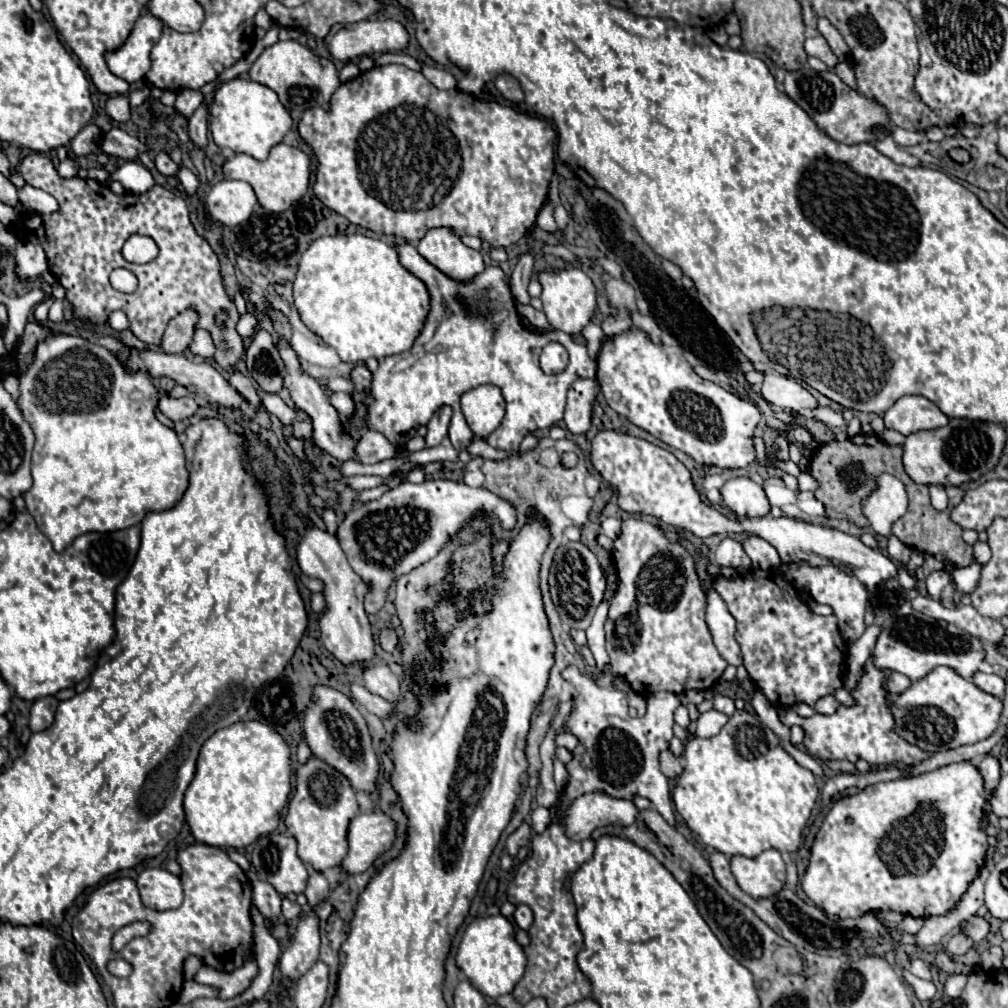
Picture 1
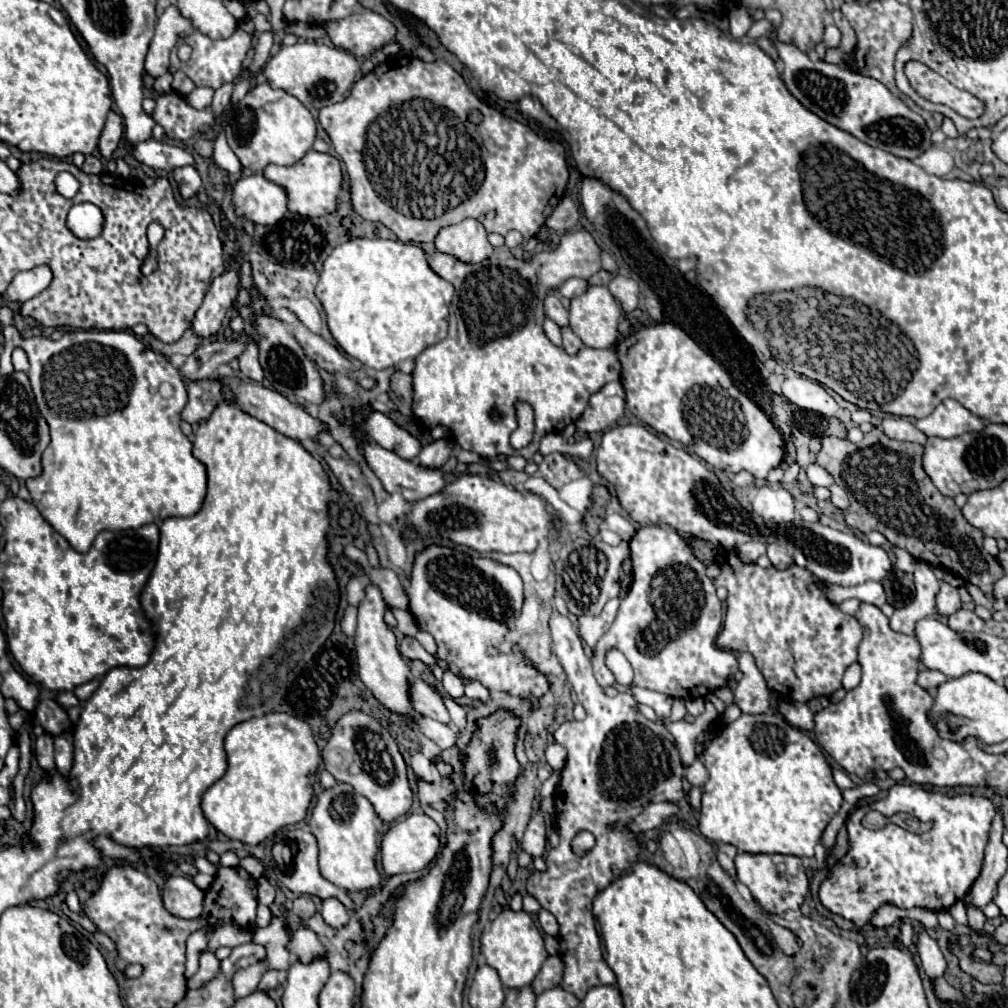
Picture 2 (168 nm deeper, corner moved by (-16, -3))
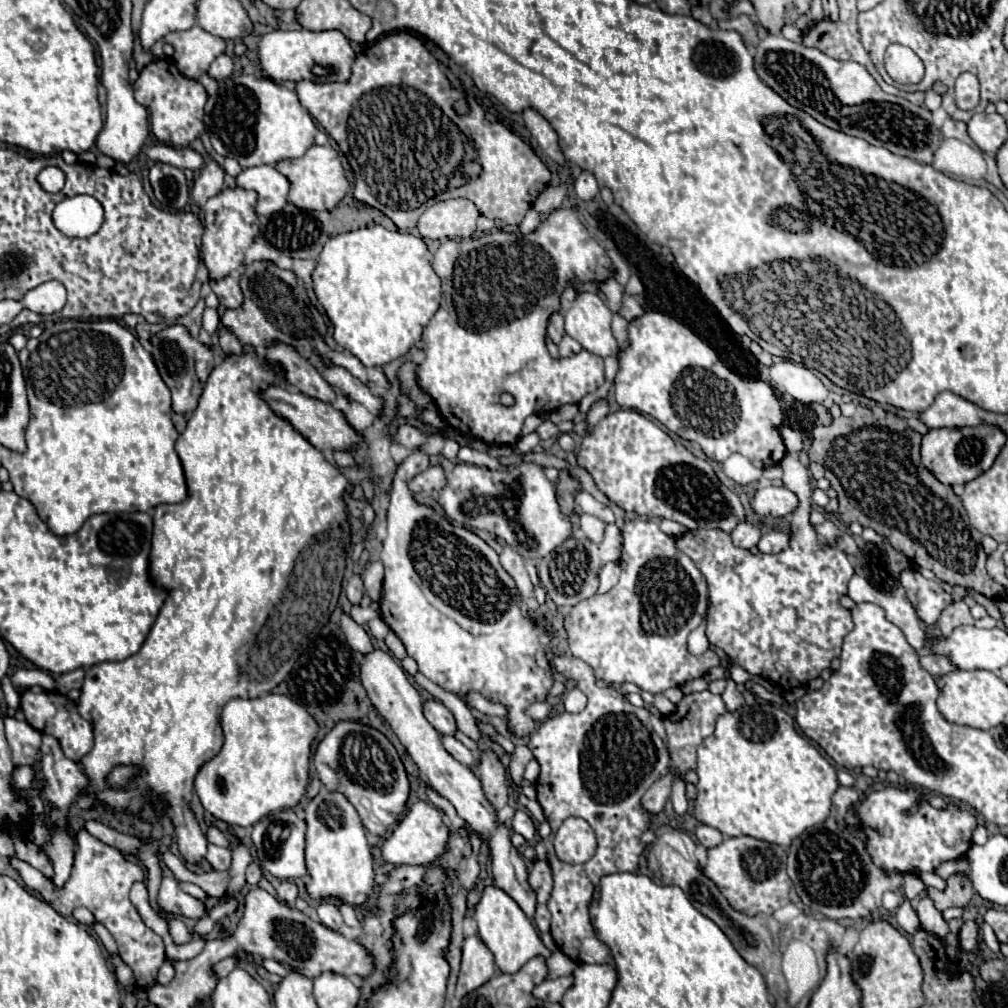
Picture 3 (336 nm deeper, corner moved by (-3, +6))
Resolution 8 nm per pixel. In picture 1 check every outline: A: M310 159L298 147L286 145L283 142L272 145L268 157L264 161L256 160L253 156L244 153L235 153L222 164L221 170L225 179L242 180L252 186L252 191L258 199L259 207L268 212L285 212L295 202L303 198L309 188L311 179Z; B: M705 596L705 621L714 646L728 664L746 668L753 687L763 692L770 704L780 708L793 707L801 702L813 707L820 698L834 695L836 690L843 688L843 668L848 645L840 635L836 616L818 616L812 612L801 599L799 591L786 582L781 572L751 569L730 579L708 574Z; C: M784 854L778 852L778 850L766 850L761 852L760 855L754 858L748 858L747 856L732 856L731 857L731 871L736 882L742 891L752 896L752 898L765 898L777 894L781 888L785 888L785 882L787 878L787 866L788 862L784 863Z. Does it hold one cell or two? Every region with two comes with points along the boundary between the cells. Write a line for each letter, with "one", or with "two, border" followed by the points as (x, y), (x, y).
A: one
B: two, border (717, 577), (712, 582), (712, 586), (735, 619), (734, 636), (740, 648), (743, 664)
C: one

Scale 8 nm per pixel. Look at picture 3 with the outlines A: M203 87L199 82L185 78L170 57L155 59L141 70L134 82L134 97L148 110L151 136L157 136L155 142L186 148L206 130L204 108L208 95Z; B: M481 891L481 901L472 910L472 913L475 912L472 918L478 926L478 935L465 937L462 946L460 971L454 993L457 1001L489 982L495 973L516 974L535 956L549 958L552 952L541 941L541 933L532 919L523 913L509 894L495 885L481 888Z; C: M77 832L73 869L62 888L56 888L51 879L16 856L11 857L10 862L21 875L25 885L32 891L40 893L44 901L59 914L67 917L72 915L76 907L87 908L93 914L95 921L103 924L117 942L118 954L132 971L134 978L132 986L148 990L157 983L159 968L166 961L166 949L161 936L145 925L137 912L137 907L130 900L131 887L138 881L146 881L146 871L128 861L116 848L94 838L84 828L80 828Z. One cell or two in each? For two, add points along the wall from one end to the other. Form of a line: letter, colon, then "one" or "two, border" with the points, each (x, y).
A: one
B: two, border (478, 934), (478, 937), (492, 955), (497, 971)
C: one

